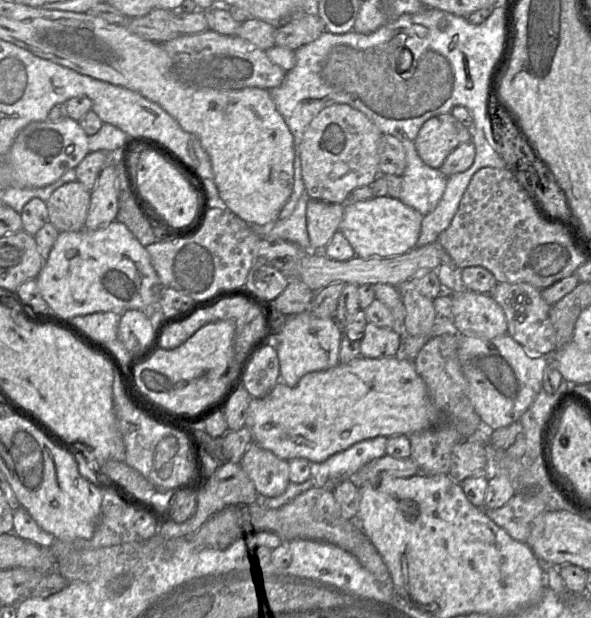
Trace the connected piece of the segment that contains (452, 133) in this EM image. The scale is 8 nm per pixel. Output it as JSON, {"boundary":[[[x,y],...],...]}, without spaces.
{"boundary":[[[443,113],[422,125],[415,140],[415,147],[427,166],[439,169],[458,145],[471,139],[471,129],[465,127],[451,113]]]}

